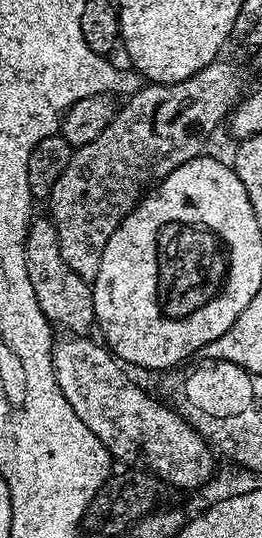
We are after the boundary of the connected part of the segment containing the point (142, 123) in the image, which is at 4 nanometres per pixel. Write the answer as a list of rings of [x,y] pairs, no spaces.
[[[217,59],[213,63],[209,63],[201,71],[197,71],[197,75],[193,75],[189,79],[181,79],[181,83],[176,85],[152,85],[144,84],[144,89],[139,89],[127,102],[118,106],[113,123],[109,123],[109,127],[105,127],[105,131],[101,131],[101,135],[97,135],[97,139],[93,139],[93,143],[85,143],[78,146],[72,152],[69,159],[69,167],[65,167],[65,171],[61,174],[61,179],[57,179],[57,183],[53,183],[53,191],[49,198],[51,210],[49,216],[51,222],[57,227],[57,239],[61,247],[61,259],[65,259],[65,263],[69,263],[69,271],[77,271],[77,275],[81,275],[81,279],[85,279],[88,283],[94,282],[97,271],[101,267],[101,255],[105,251],[105,243],[109,243],[109,235],[113,235],[113,231],[117,231],[117,227],[131,214],[131,210],[139,204],[141,198],[152,187],[159,184],[164,177],[167,177],[177,167],[181,167],[186,161],[192,161],[194,157],[200,156],[204,152],[203,149],[207,145],[207,140],[211,137],[211,132],[218,127],[219,124],[224,124],[225,118],[235,108],[237,102],[244,96],[245,88],[243,89],[243,69],[239,65],[234,65],[231,61],[223,61]]]

